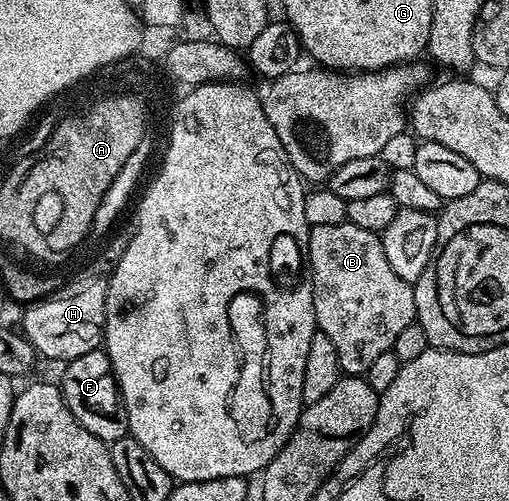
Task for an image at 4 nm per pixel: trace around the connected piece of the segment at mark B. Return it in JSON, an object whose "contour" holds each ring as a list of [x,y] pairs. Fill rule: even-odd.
{"contour":[[[347,222],[338,226],[309,227],[306,264],[308,268],[312,267],[310,283],[318,331],[330,338],[343,375],[364,376],[380,355],[392,351],[398,334],[402,334],[406,326],[416,323],[412,284],[394,274],[394,266],[390,266],[386,258],[383,239],[377,233]]]}

